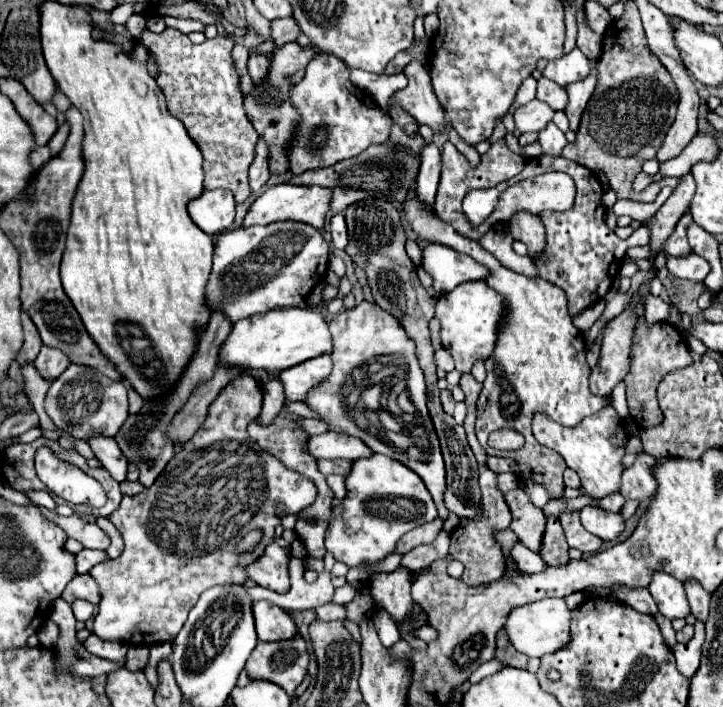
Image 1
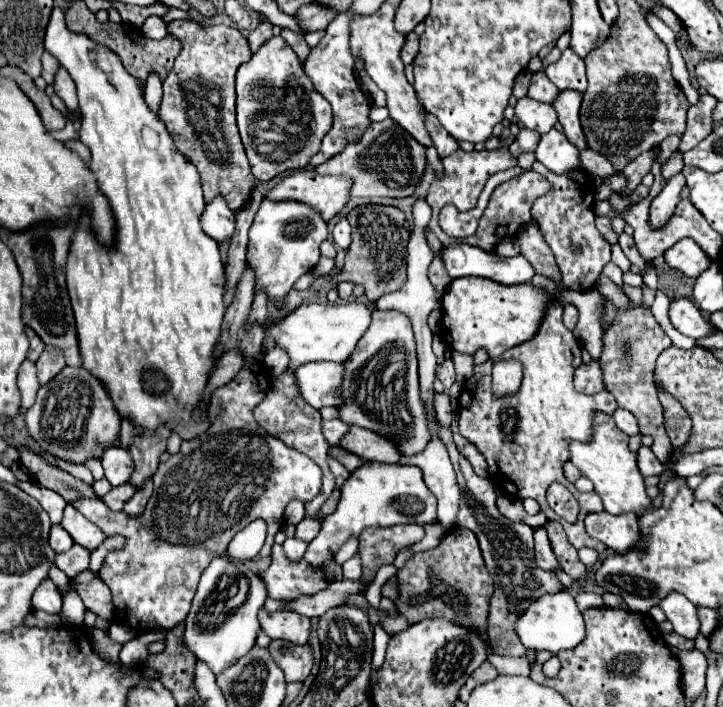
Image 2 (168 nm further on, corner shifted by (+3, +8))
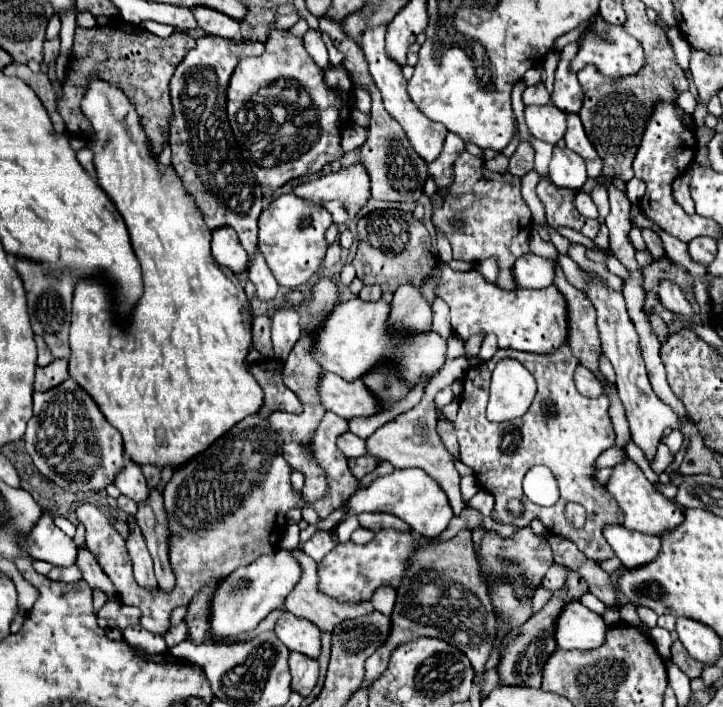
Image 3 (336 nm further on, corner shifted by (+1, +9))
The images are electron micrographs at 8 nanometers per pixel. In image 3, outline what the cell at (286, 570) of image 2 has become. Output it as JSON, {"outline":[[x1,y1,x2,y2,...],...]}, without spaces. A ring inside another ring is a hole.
{"outline":[[292,549,292,555,294,555,296,561,300,563,302,577,300,577,300,581,296,583,296,587,290,591,290,595,288,595,286,601,284,601,286,611,290,611,290,613,296,615,296,617,304,617,304,619,312,621,314,625,318,625,318,629,328,631,328,633,332,631,332,627,336,627,336,625,342,623,344,619,352,619,352,617,366,615,366,613,374,611,374,607,372,607,370,601,364,601,364,603,362,603,362,601,360,601,360,603,346,603,346,601,338,601,338,599,322,593,322,591,318,589,318,579,320,579,320,577,318,577,318,563,316,563,312,557,308,557,302,549]]}

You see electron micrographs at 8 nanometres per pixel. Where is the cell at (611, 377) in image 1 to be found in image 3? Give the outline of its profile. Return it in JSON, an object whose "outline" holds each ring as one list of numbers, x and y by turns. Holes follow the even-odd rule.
{"outline":[[578,365,578,367,576,367,574,381,576,381,576,389,578,389,582,395,586,395,586,397,598,397,598,395,602,395,602,385,600,385,600,381,594,377,594,373,590,373,588,367]]}

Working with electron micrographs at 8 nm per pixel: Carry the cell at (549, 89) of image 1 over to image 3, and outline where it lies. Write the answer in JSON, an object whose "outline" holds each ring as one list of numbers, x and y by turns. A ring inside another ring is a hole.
{"outline":[[540,81,538,85,524,89,522,101,524,101,524,105,546,105,546,103,552,101,552,97,550,97,546,85]]}

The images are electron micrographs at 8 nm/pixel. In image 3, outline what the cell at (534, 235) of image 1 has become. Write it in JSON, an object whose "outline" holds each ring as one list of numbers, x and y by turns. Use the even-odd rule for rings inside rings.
{"outline":[[556,263,554,273,556,273,554,285,564,295,568,305,568,345,576,355,576,359,598,375,600,337,596,329,596,311,590,299,580,289,576,289,566,281,560,263]]}

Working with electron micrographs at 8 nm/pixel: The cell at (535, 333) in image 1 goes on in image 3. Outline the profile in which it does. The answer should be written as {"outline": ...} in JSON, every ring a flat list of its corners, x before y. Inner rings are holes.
{"outline":[[562,343,554,353,546,353,546,355,498,349,490,361,470,367,468,373,464,375,460,409,452,425,458,435,462,463,474,469,474,475,480,487,490,491,496,499,494,517,498,521,524,527,524,525,530,525,534,517,540,517,544,527,550,529,550,533,572,539,588,559,600,561,600,559,614,557,612,547,602,535,602,527,608,523,622,525,622,511,618,511,618,505,614,503,614,499,610,499,604,485,596,485,592,481,596,457,608,447,614,447,614,427,608,415,606,395,590,399,576,391,574,387,576,365,578,365,578,359,572,355,568,343],[504,357,518,359,522,365,526,365,526,369,534,375,538,383,538,391,526,415,512,421,504,421,504,423,492,423,486,419,488,385,490,385,492,369],[532,465,546,465,554,473,560,487,560,501,554,507,540,507,530,499,526,499,526,495,522,493,522,479],[512,499,518,499,524,505,524,511,522,511,524,515,508,515,508,503],[568,501,576,501,584,505,586,525,582,529,574,529,566,521,564,505]]}

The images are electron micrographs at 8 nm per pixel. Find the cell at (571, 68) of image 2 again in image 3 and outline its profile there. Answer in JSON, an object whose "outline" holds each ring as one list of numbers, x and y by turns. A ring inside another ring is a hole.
{"outline":[[566,45,562,49,562,59,556,69,556,79,554,79,554,93,552,93,552,103,562,109,564,113,578,113,584,101,584,91,578,81,578,77,570,69,570,61,578,53,578,45]]}

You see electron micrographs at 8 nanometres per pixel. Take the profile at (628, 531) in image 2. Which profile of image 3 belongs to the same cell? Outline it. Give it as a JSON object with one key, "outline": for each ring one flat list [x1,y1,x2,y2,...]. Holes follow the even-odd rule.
{"outline":[[606,525,602,533,626,569,636,567,636,563,650,563,660,551,660,539,656,535,632,531,622,525]]}

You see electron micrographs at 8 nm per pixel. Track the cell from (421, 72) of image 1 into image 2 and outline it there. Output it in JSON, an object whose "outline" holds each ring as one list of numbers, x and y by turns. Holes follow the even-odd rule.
{"outline":[[426,114,426,126,428,126,428,132,432,136,432,142,434,142,440,158,450,156,452,152,458,150,458,142,452,136,448,136,448,132,444,130,444,126,432,114]]}

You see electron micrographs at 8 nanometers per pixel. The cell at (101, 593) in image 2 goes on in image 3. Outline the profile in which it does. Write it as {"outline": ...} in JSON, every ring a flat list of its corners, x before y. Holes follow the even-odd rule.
{"outline":[[108,599,102,605,102,609,98,611,100,619,112,621,114,625,118,625,118,629,126,629,128,625,136,625,138,615,140,615,140,611,136,607,128,607,124,603,120,603,118,599]]}

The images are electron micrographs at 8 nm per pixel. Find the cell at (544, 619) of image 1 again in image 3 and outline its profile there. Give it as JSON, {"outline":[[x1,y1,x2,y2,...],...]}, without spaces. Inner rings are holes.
{"outline":[[570,601,554,621,554,639,560,649,594,649,602,645,606,627,598,613,580,601]]}

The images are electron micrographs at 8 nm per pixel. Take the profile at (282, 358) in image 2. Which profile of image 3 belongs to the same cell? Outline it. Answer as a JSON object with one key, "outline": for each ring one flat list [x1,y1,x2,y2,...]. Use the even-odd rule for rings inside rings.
{"outline":[[280,307,272,315,272,343,274,343,274,359,280,363,286,361,294,343,300,339,302,327,296,309]]}

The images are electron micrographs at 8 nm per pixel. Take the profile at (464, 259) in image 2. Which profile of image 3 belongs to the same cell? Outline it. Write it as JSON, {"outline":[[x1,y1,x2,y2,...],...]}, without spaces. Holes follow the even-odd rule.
{"outline":[[534,253,522,255,512,267,512,277,518,289,548,287,554,279,554,261,536,257]]}

